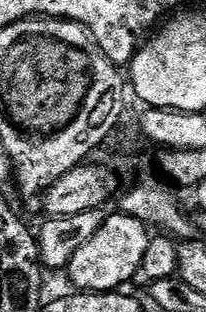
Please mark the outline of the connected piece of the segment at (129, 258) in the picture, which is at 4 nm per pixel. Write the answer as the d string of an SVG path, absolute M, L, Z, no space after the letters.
M116 213L117 215L110 214L104 225L99 229L99 233L95 233L95 237L91 237L91 241L87 241L85 245L69 262L67 274L69 279L74 283L74 288L77 291L95 291L95 292L116 292L118 289L124 288L124 283L128 279L132 280L139 268L143 257L149 248L149 240L151 238L151 231L146 224L139 222L135 217L124 213Z

